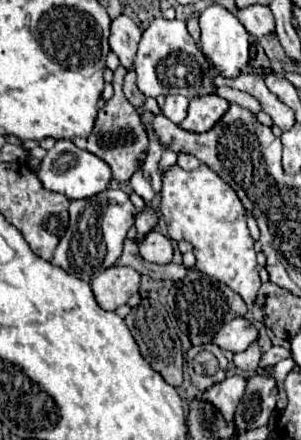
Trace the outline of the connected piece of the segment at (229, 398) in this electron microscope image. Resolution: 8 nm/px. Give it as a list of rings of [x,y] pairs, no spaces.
[[[229,376],[223,382],[211,386],[201,398],[205,402],[211,402],[211,406],[215,406],[223,414],[223,418],[227,418],[227,422],[231,424],[235,410],[237,410],[237,404],[245,392],[245,384],[247,384],[245,378]]]

